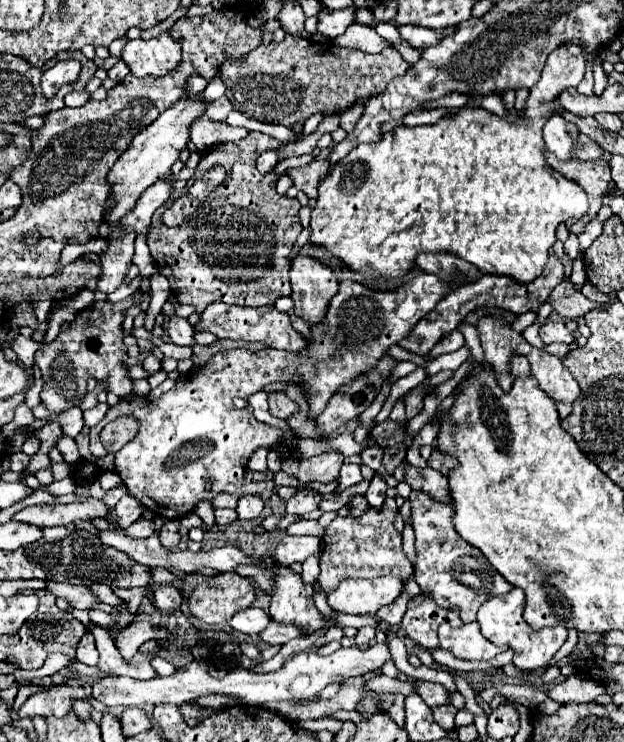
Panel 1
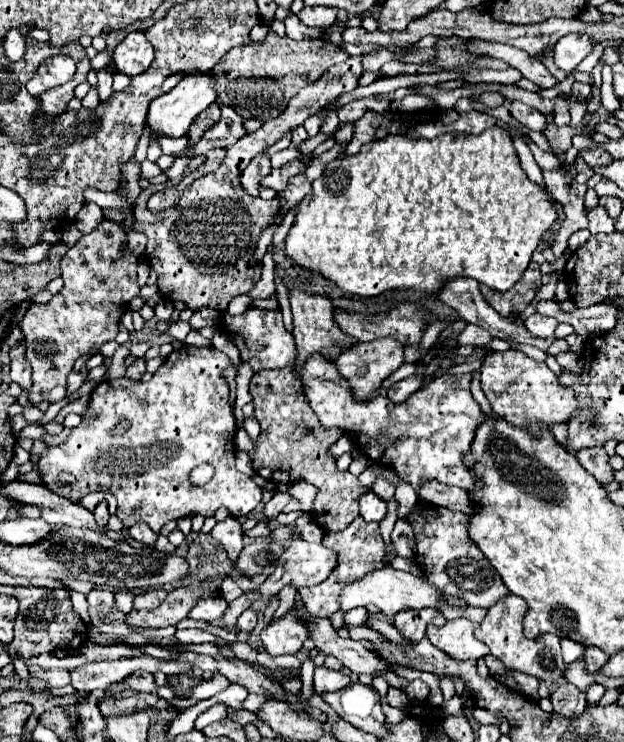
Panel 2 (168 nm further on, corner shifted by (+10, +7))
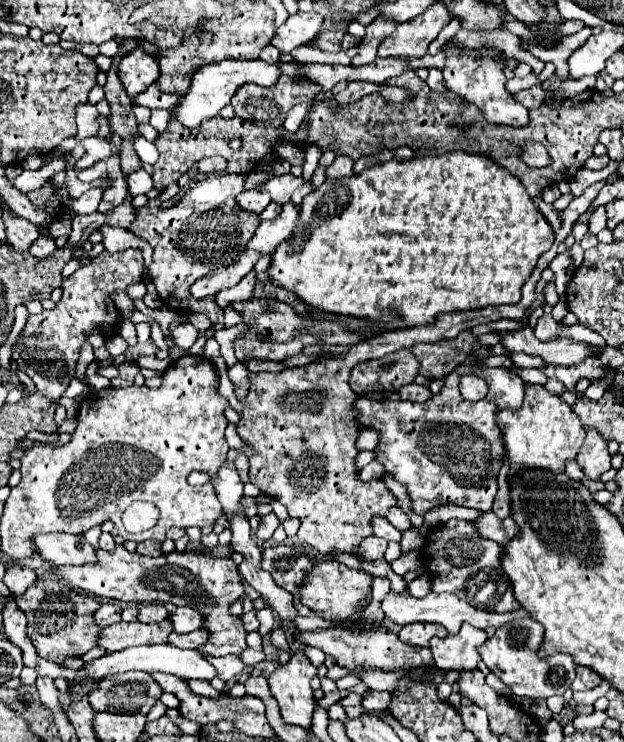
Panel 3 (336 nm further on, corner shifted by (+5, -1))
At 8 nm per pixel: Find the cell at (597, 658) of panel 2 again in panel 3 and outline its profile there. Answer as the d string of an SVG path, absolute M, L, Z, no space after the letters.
M577 666L575 672L577 672L577 676L575 676L573 684L571 684L571 690L573 690L573 692L579 692L579 690L591 690L591 688L595 688L595 686L601 684L599 674L595 674L591 668Z

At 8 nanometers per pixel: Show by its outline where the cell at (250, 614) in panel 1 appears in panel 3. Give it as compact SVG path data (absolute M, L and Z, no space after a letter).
M185 606L185 608L175 608L171 614L169 614L169 620L173 624L173 630L179 632L179 634L185 634L185 632L193 632L193 630L199 630L201 622L203 622L203 616Z

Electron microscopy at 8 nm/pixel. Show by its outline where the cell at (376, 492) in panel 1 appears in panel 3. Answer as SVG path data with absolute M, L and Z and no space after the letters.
M379 516L373 518L373 530L375 530L375 536L379 536L379 538L395 540L395 542L401 540L399 530L395 530L395 526L391 526L391 522L387 522L387 518L379 518Z

